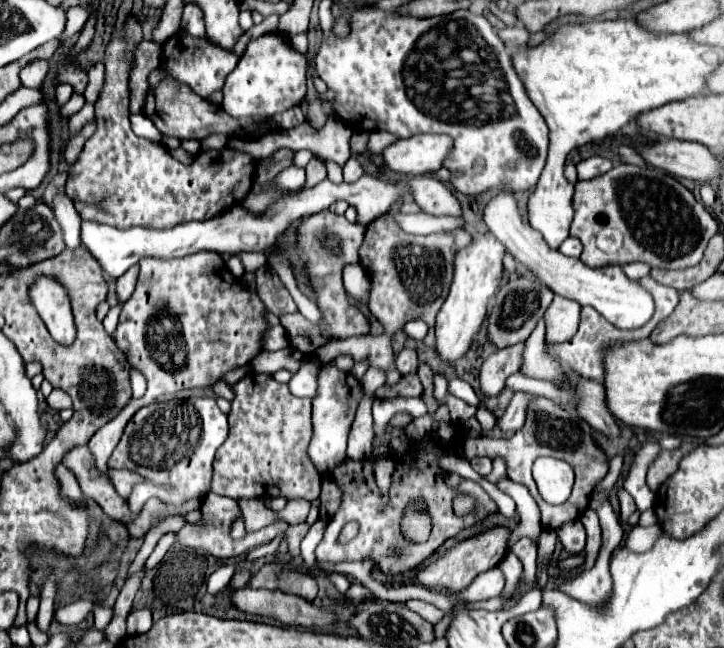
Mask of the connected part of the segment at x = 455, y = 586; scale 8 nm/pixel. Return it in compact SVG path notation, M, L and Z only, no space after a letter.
M492 527L492 529L486 529L470 539L464 539L460 543L456 543L454 547L450 547L444 555L440 555L436 561L432 561L430 565L422 567L418 571L418 581L424 585L424 587L440 587L440 589L448 589L448 591L462 591L466 589L474 577L478 577L480 573L496 567L506 551L508 551L508 539L510 539L510 529L508 527Z

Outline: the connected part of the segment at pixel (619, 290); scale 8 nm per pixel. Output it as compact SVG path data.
M500 191L484 211L484 221L494 233L494 237L514 255L516 261L524 263L542 283L546 283L554 293L572 299L580 305L590 305L596 311L600 311L612 325L620 329L636 329L642 327L654 313L654 301L652 295L638 285L638 281L632 281L624 275L622 267L618 265L606 265L600 269L586 267L580 259L566 257L558 251L552 251L542 235L538 231L532 231L528 223L524 223L524 217L520 215L516 207L516 199L510 191Z

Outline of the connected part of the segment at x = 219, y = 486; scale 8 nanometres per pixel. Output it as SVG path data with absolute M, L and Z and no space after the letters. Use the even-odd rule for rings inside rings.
M250 373L240 383L234 385L234 401L232 411L228 415L230 421L230 435L226 443L218 449L214 459L214 479L210 485L210 491L216 495L226 495L232 499L242 497L302 497L306 501L312 501L320 495L320 475L310 463L306 449L312 439L312 421L310 421L310 399L294 397L288 391L288 385L282 385L274 381L270 375L264 373Z

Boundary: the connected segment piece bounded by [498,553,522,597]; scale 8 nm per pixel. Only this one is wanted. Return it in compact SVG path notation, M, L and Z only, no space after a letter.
M508 553L506 559L504 559L498 567L502 569L502 573L504 573L504 577L506 577L504 595L512 597L512 593L514 593L518 581L520 581L520 577L522 577L522 563L520 563L520 559L518 559L514 553Z

